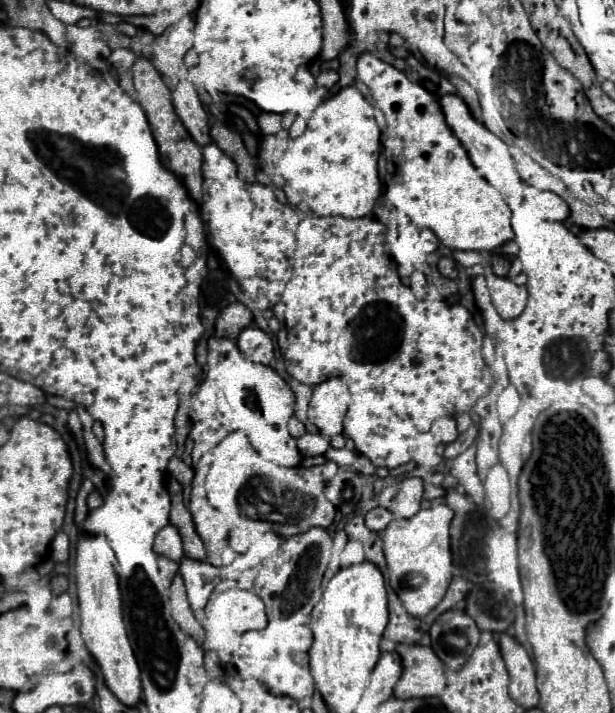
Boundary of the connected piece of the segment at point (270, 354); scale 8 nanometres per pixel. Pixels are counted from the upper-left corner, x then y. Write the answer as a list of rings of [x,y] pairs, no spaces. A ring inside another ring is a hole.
[[[248,327],[238,335],[238,349],[252,363],[272,365],[274,361],[274,343],[258,327]]]

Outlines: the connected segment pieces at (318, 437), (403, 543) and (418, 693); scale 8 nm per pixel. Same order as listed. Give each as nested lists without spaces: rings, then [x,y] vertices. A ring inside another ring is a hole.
[[[306,433],[298,439],[298,449],[304,457],[314,457],[314,455],[324,455],[328,451],[330,443],[322,433]]]
[[[448,505],[420,509],[410,519],[392,519],[386,527],[384,555],[388,563],[390,585],[400,597],[404,609],[412,617],[428,615],[444,597],[452,581],[452,553],[450,553],[450,523],[454,511]]]
[[[398,645],[396,653],[402,657],[402,677],[394,687],[394,697],[440,697],[446,689],[444,663],[438,655],[424,645]],[[406,655],[406,663],[404,663]]]

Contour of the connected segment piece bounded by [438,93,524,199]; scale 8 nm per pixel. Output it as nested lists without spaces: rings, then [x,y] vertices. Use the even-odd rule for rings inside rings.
[[[442,93],[440,97],[440,109],[444,111],[444,119],[448,123],[448,129],[460,139],[460,143],[464,145],[464,149],[468,151],[470,155],[470,161],[474,163],[474,167],[480,171],[482,177],[486,177],[486,181],[500,193],[504,193],[504,197],[516,197],[522,193],[522,179],[518,177],[516,169],[514,169],[514,161],[512,161],[512,155],[510,155],[510,149],[508,145],[496,137],[494,133],[490,133],[480,121],[476,121],[472,117],[472,113],[468,111],[466,103],[462,101],[462,97],[458,95],[448,95],[448,93]]]

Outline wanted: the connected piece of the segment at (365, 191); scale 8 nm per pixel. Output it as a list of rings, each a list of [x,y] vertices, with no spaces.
[[[348,85],[316,107],[312,117],[308,119],[306,133],[296,137],[284,151],[284,157],[280,161],[280,173],[286,185],[296,189],[306,201],[306,205],[318,217],[342,215],[348,219],[356,219],[366,217],[380,195],[378,157],[380,157],[380,129],[374,121],[374,109],[358,89]]]

